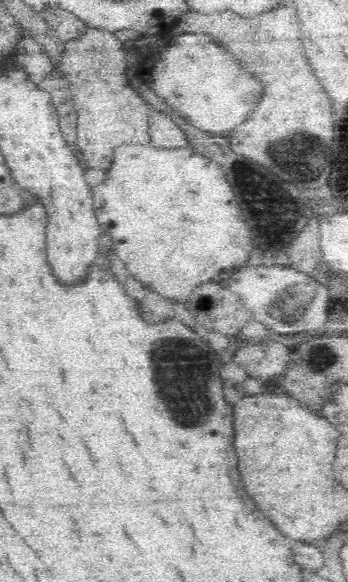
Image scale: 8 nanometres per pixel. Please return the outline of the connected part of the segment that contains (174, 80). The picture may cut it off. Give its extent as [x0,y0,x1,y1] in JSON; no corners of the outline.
[148,36,266,136]

